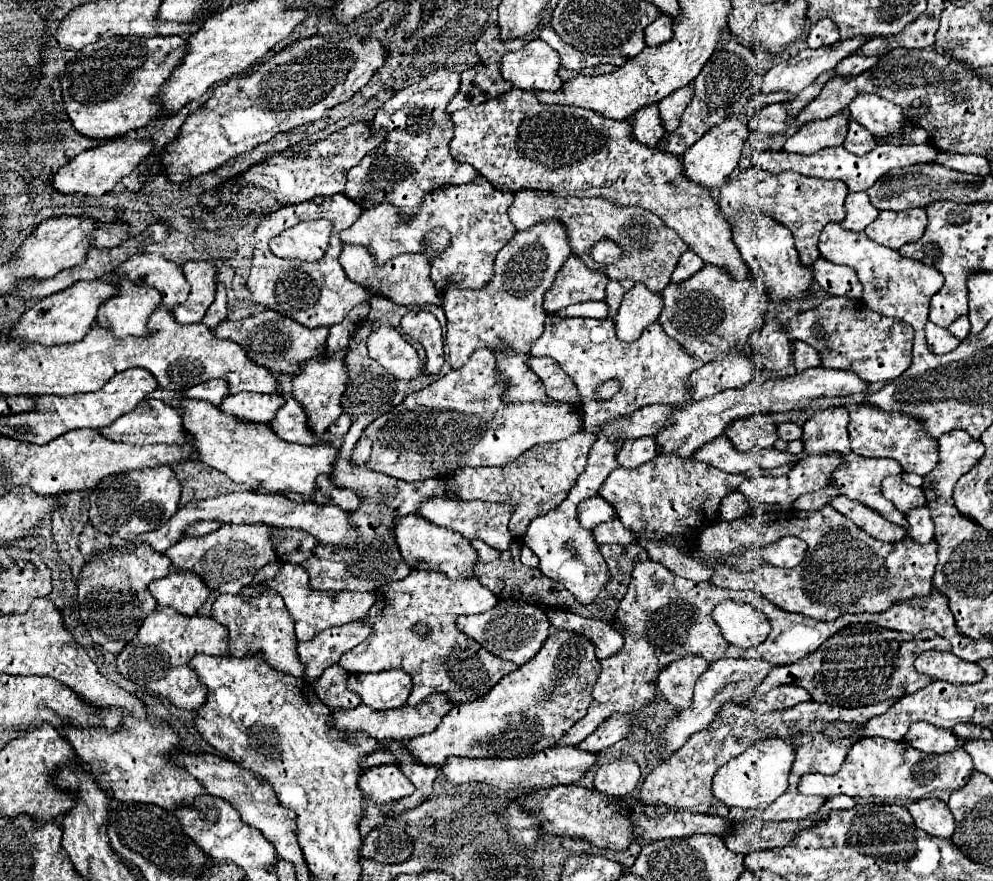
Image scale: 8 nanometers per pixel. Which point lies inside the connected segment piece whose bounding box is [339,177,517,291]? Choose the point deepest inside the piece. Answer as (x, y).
(475, 213)

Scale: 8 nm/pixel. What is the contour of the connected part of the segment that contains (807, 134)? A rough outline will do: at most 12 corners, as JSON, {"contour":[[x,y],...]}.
{"contour":[[849,115],[805,123],[783,149],[811,155],[843,145]]}

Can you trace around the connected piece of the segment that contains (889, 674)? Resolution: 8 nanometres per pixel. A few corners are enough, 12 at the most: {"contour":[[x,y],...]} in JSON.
{"contour":[[925,629],[869,647],[817,649],[755,689],[797,685],[817,703],[867,705],[929,685],[923,651],[951,651]]}

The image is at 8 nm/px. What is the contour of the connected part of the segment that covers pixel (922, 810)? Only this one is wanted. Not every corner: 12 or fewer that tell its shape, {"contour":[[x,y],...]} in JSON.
{"contour":[[935,797],[909,805],[915,825],[935,837],[955,831],[947,803]]}

